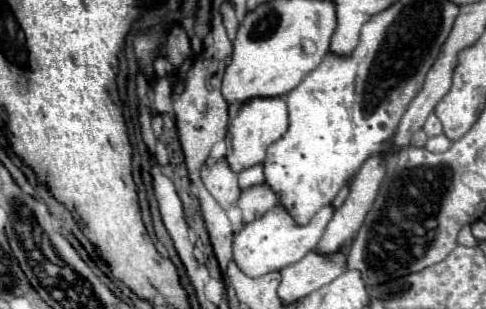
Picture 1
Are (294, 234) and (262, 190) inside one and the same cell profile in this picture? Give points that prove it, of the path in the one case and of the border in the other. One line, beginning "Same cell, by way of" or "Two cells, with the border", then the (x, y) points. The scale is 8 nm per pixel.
Two cells, with the border (246, 224), (251, 223), (256, 219), (259, 219), (260, 217), (262, 217), (264, 213), (270, 211), (270, 209), (274, 209), (274, 207), (279, 206)

